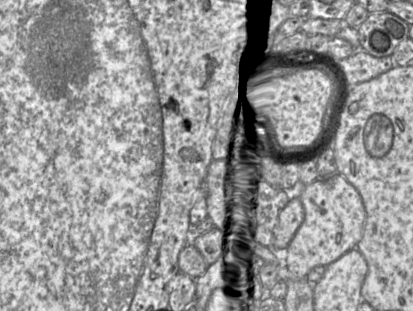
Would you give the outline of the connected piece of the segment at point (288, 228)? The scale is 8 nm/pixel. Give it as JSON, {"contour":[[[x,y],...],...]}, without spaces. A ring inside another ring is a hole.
{"contour":[[[292,197],[278,215],[273,230],[273,247],[284,251],[304,219],[304,210],[298,197]]]}

